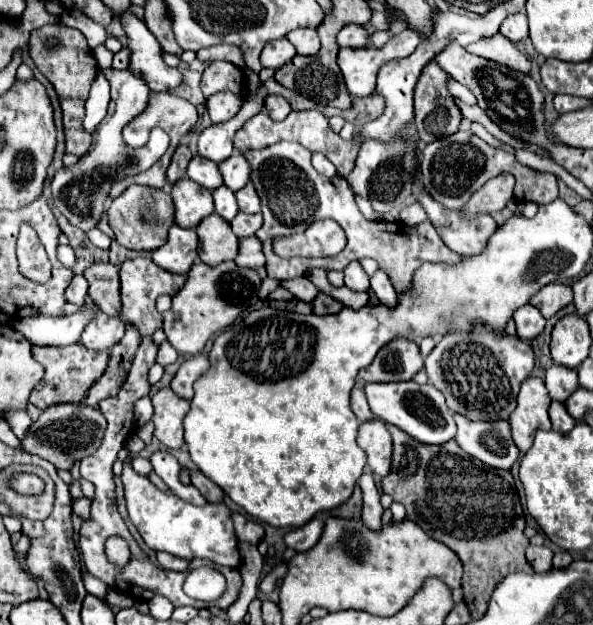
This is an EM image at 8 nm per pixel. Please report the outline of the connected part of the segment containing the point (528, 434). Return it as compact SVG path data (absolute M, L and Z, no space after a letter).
M529 376L521 384L517 402L517 408L509 416L509 426L515 446L525 454L531 448L537 430L551 430L551 422L547 416L551 398L541 378Z

